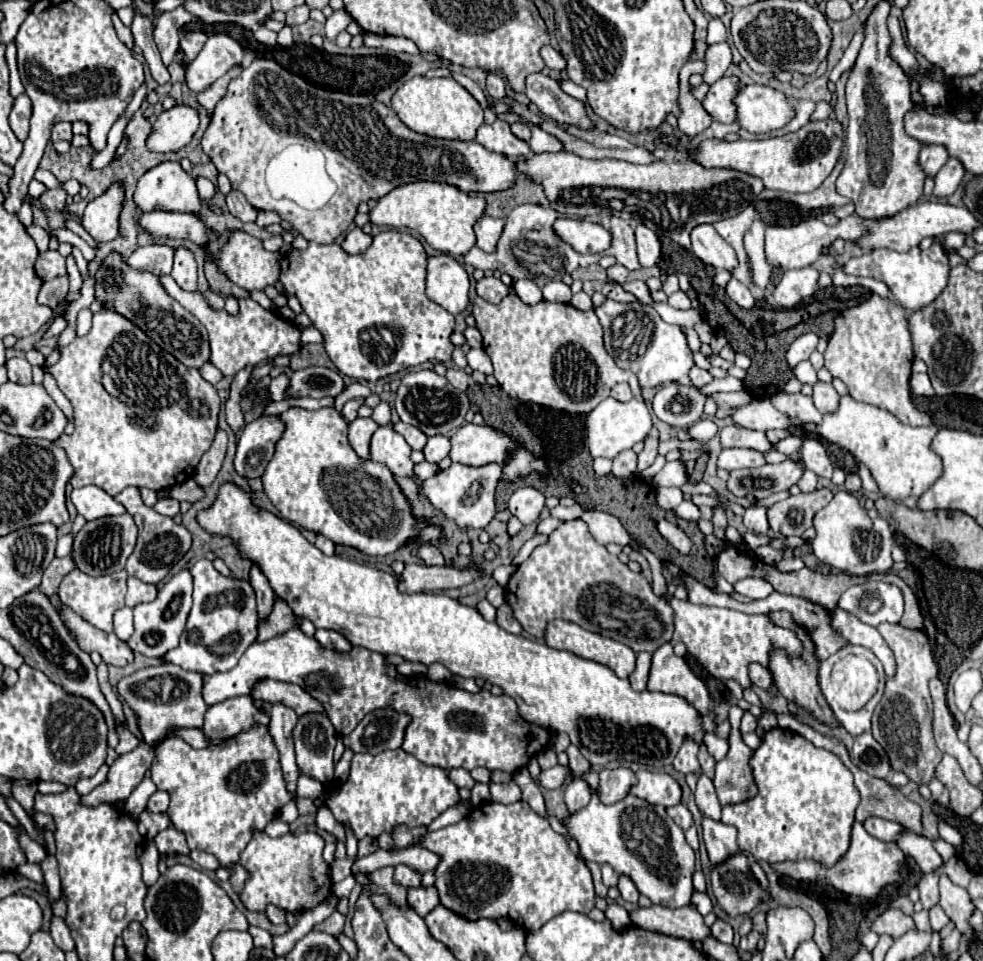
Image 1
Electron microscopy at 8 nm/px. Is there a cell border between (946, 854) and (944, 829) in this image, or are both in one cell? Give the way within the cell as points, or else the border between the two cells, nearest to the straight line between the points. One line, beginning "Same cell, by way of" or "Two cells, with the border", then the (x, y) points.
Two cells, with the border (939, 837), (941, 837), (943, 840), (947, 841), (949, 844), (953, 845), (956, 849), (958, 849)

